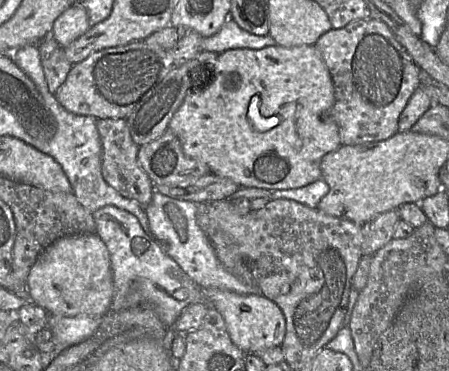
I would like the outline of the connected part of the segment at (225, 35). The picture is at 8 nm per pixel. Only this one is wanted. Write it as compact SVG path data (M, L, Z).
M227 19L217 33L201 41L201 50L218 55L232 49L259 50L277 45L269 36L257 36L241 29L235 21Z

